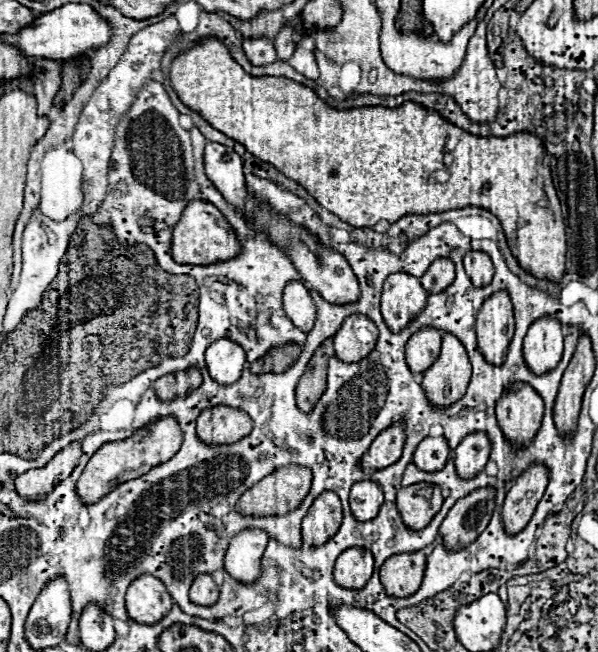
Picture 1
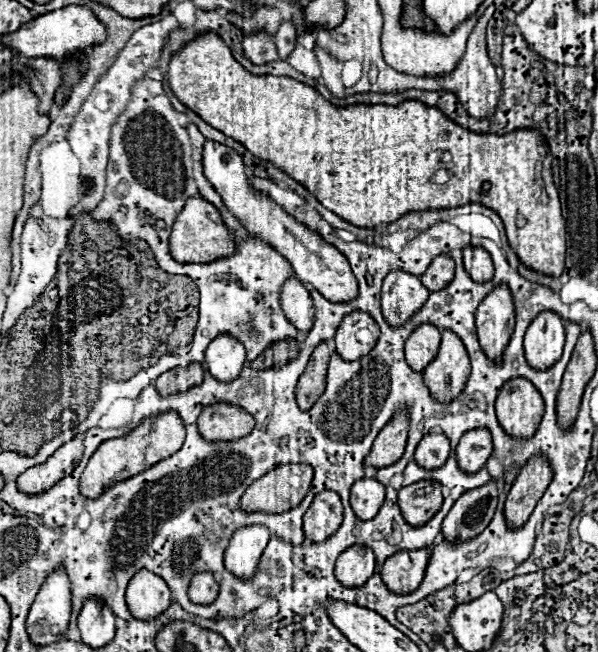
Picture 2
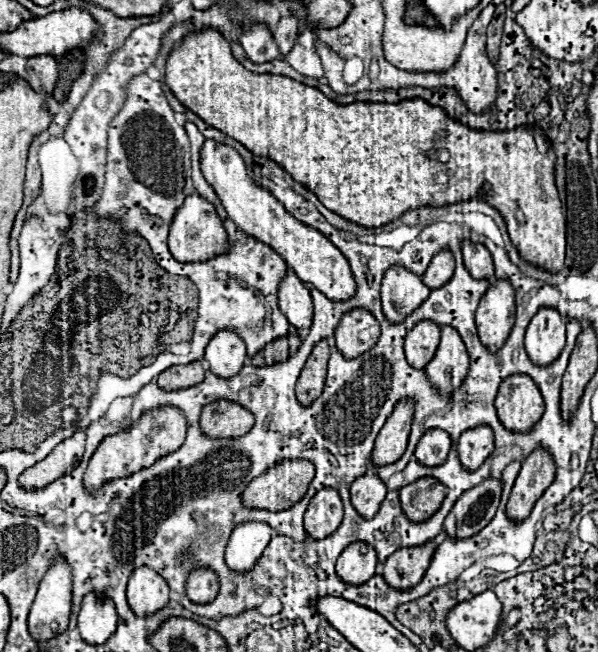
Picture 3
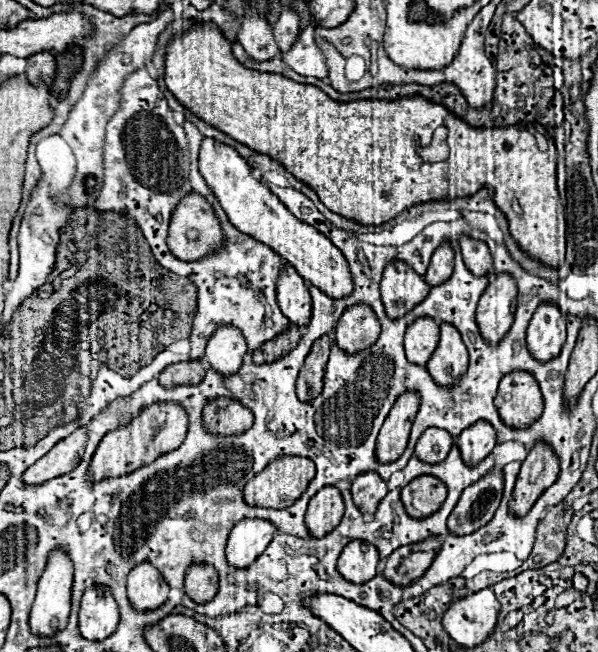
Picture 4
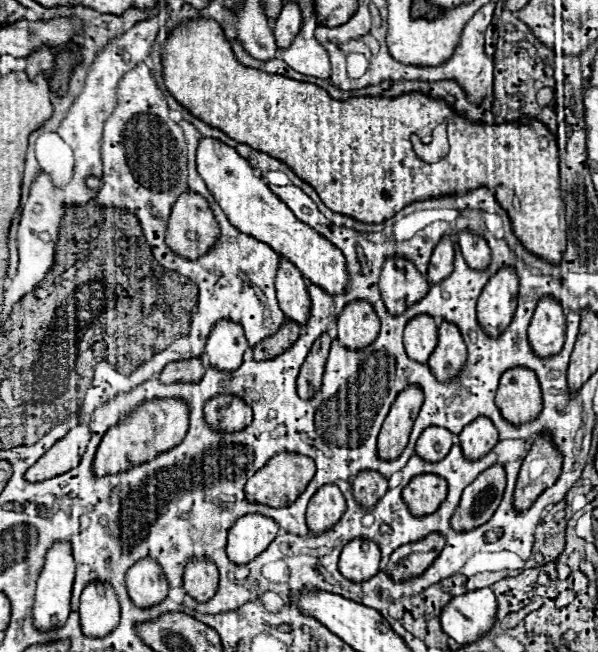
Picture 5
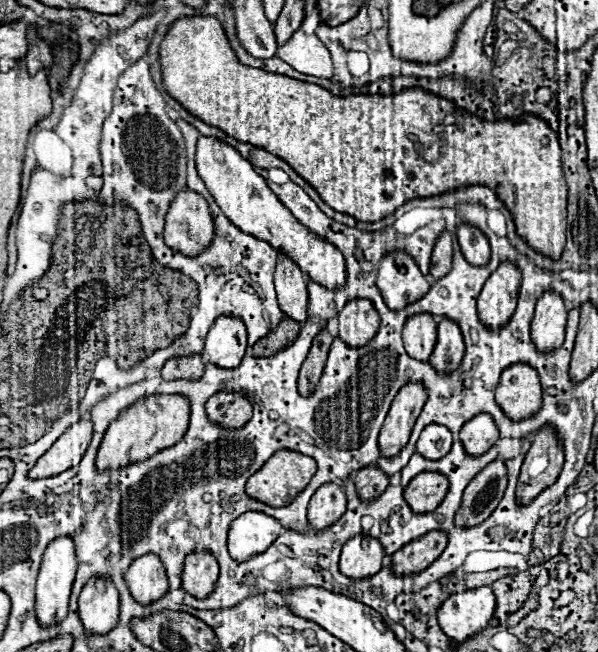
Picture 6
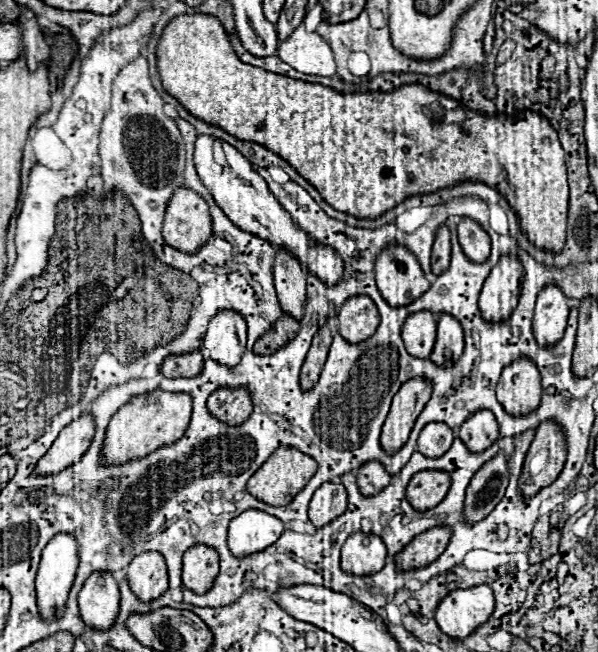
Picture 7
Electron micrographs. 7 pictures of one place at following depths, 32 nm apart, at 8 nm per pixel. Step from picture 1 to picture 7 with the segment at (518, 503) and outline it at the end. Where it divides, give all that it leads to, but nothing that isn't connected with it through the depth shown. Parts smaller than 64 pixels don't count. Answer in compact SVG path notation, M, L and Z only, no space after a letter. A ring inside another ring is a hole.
M544 420L526 454L518 488L524 496L534 496L540 488L552 484L566 464L566 432L556 420Z

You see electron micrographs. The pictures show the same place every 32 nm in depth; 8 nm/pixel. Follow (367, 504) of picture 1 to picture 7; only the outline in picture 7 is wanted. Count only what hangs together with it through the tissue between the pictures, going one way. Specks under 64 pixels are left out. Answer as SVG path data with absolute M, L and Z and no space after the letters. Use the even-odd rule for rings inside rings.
M370 460L366 462L362 468L358 468L356 472L356 480L358 480L358 488L364 496L374 496L376 492L380 492L382 488L386 488L390 484L390 474L386 472L386 468L378 462L378 460Z

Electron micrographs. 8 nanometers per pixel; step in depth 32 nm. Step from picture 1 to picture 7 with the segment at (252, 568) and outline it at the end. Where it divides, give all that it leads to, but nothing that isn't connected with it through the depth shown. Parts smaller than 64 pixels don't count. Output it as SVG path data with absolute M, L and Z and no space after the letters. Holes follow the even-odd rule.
M248 508L228 526L228 548L234 556L248 556L272 546L284 532L284 522L276 516Z

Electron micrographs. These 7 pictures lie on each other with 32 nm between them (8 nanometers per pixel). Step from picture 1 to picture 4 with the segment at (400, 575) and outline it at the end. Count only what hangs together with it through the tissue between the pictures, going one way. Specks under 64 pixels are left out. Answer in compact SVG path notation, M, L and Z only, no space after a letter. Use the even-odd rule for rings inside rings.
M430 536L424 542L400 546L390 554L384 576L392 580L392 584L410 584L418 580L434 562L434 556L442 548L442 540L438 536Z

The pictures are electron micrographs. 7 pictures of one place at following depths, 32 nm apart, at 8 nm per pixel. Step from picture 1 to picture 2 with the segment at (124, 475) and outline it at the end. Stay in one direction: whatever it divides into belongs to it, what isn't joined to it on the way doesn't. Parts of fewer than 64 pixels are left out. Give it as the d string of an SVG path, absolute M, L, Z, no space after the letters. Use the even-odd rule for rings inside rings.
M174 410L160 412L160 414L154 414L146 420L142 420L142 424L138 424L130 434L104 440L98 446L98 450L92 454L84 474L80 478L80 490L88 498L100 496L100 492L108 484L114 484L116 480L126 480L128 476L136 476L136 472L144 472L144 468L150 468L152 464L172 456L172 452L178 452L184 444L184 436L186 436L184 422L178 416L178 412L174 412Z

